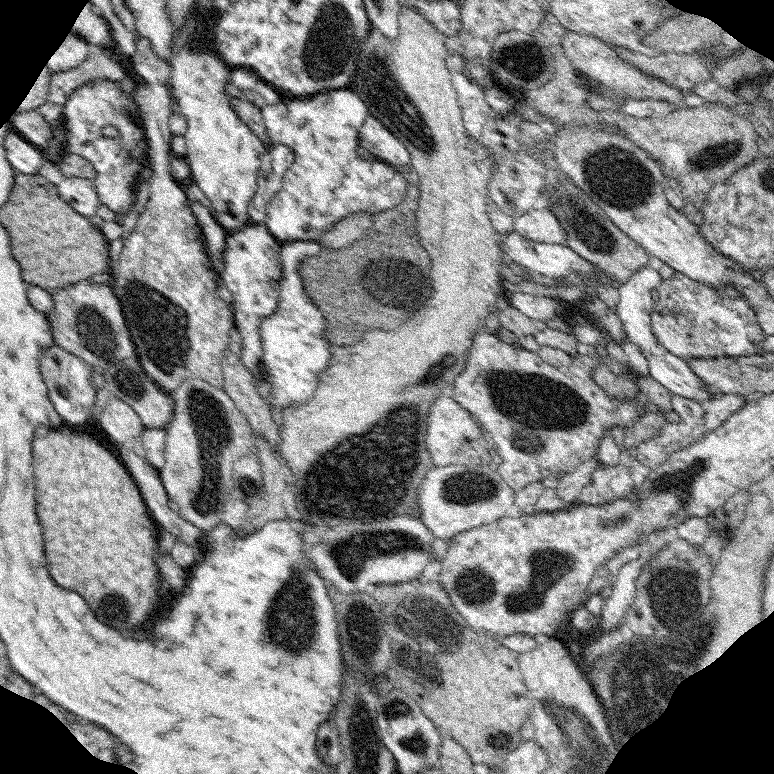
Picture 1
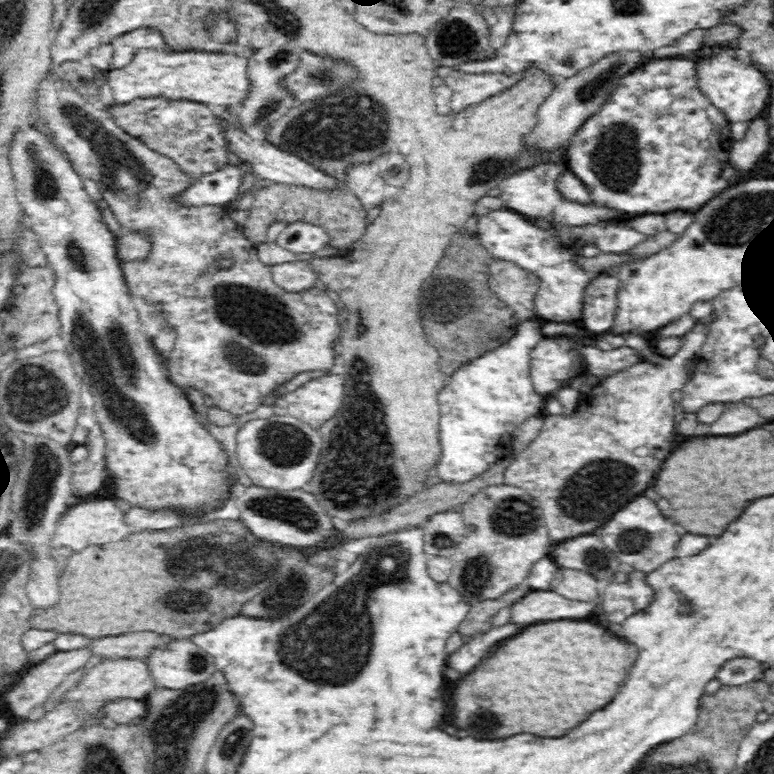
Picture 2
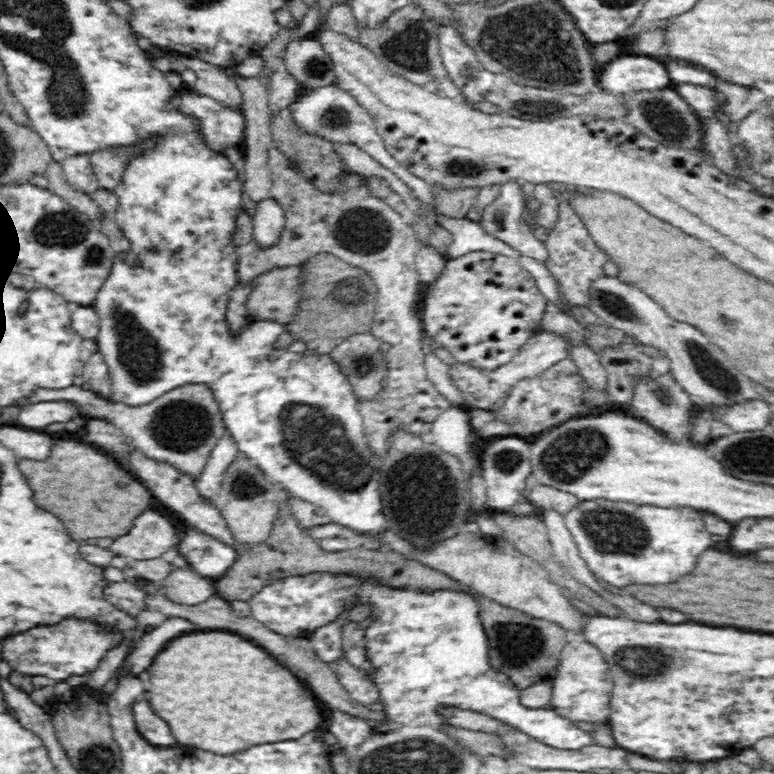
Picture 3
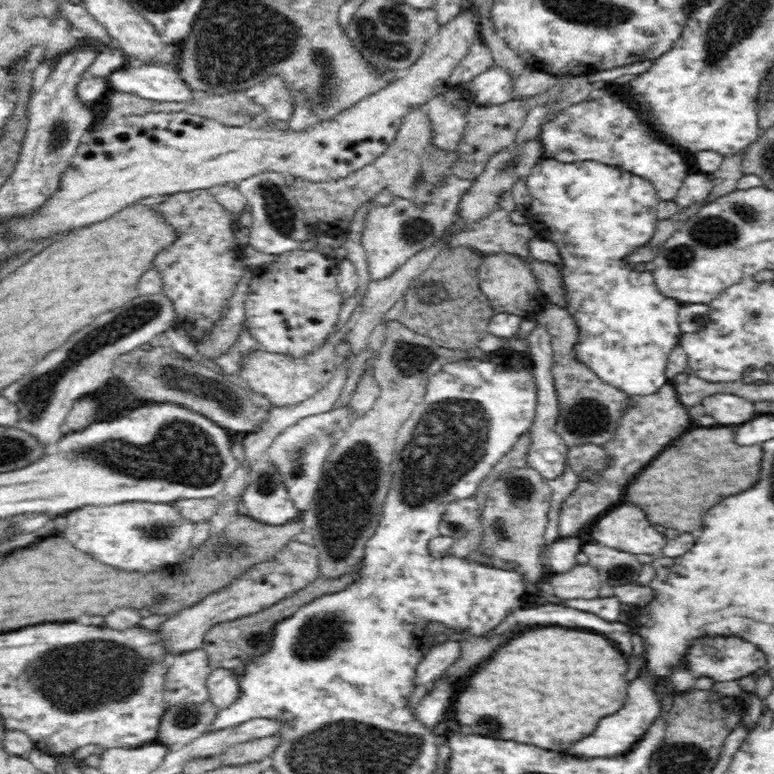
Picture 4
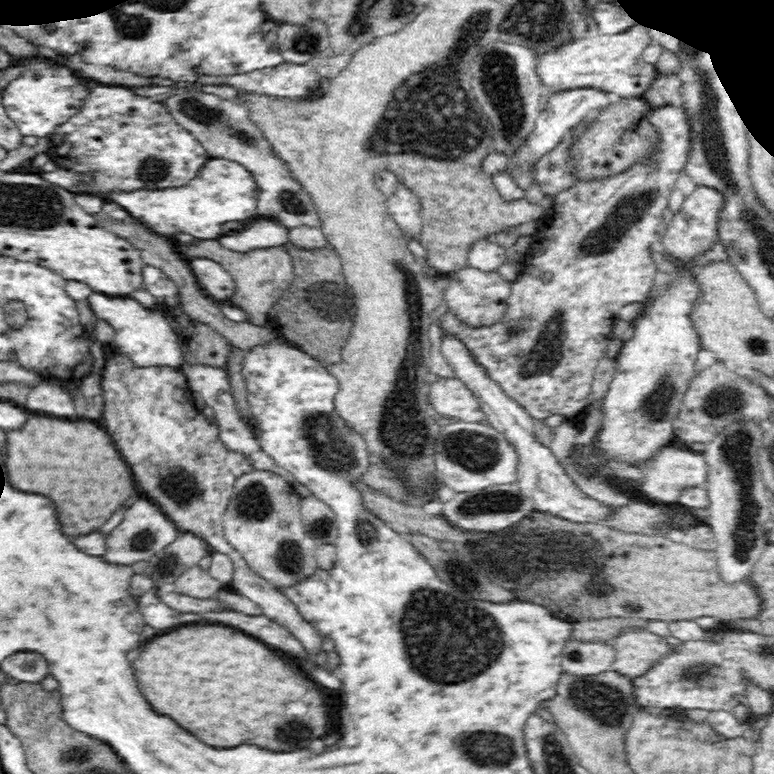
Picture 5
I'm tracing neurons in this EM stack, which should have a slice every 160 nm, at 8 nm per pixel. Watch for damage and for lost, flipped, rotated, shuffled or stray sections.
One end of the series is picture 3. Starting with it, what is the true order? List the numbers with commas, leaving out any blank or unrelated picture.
3, 4, 5, 2, 1

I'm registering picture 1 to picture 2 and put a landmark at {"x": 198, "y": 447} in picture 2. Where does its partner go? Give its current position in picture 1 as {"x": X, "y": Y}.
{"x": 518, "y": 536}

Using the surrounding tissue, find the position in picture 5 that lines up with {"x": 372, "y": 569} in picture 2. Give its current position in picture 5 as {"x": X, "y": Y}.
{"x": 396, "y": 565}

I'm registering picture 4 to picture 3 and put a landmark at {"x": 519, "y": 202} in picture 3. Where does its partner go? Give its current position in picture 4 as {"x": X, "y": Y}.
{"x": 261, "y": 204}

